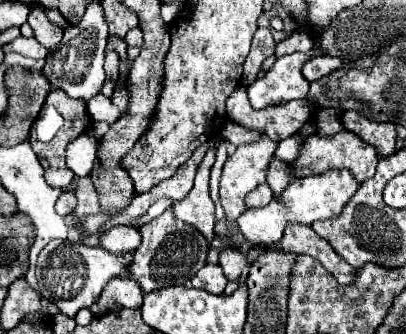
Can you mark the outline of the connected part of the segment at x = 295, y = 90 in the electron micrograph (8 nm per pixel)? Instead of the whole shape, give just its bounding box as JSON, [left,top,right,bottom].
[247,48,323,110]

